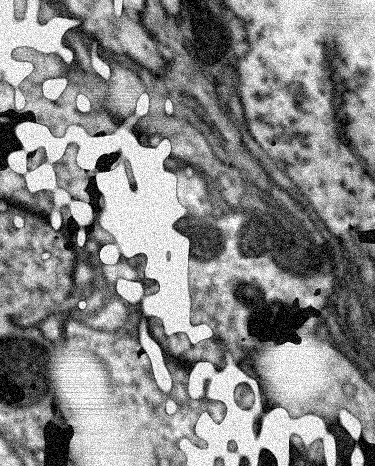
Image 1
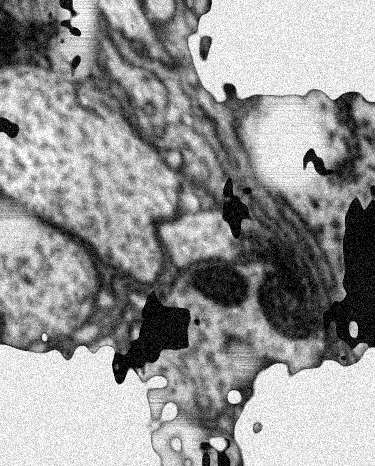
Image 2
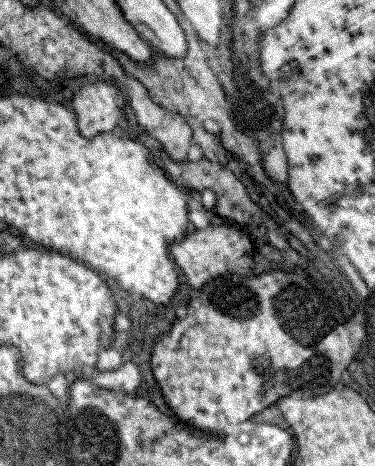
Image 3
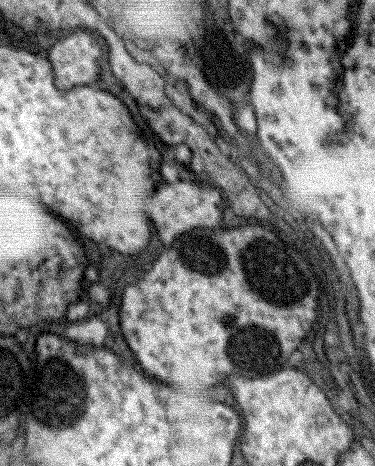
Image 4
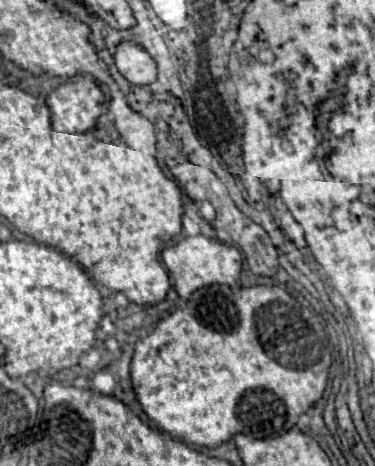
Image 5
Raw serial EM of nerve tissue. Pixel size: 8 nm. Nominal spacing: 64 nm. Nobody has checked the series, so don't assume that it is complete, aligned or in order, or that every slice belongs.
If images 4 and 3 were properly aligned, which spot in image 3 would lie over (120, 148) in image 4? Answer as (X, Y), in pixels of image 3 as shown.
(149, 193)

